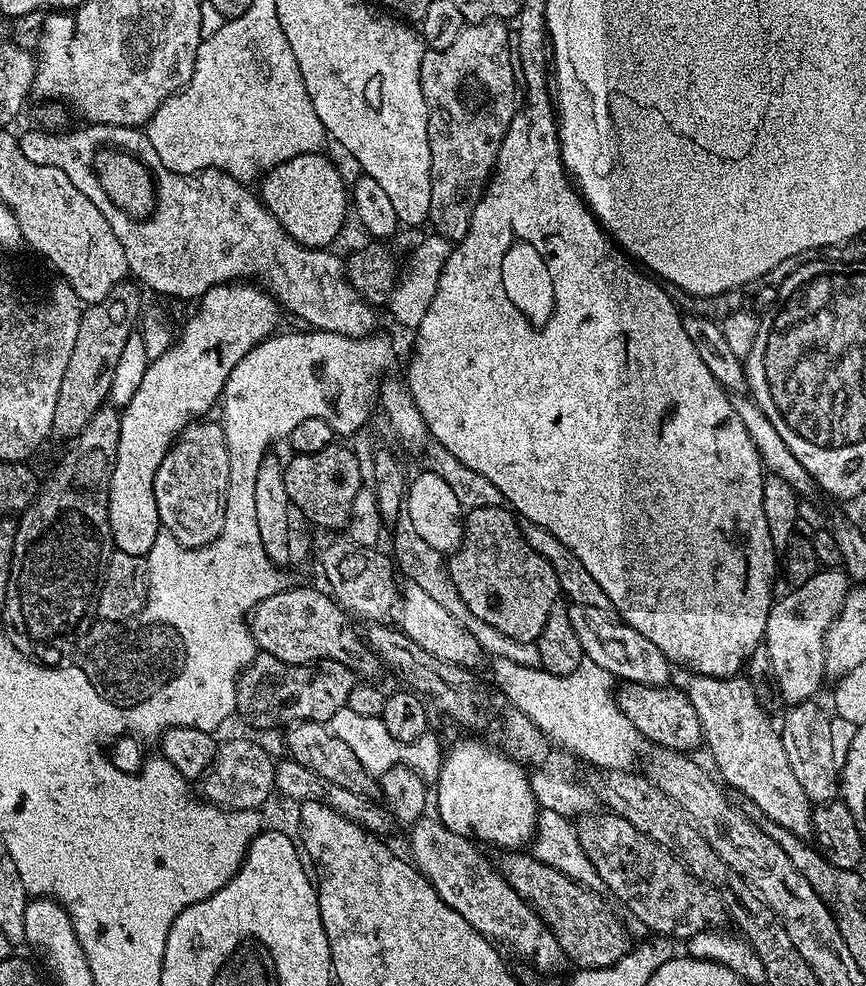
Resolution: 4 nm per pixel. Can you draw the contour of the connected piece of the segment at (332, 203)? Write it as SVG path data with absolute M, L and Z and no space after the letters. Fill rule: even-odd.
M323 151L311 152L310 154L298 154L298 158L290 158L290 162L282 162L275 165L259 181L258 196L265 207L272 212L274 218L281 226L302 246L307 248L327 249L336 240L336 235L344 228L344 219L350 216L350 188L344 185L344 176L324 157Z

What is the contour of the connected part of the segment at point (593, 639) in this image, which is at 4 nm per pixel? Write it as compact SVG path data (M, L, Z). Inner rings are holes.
M572 604L568 617L574 626L574 634L578 634L578 642L582 642L587 660L598 662L598 666L602 666L602 670L606 670L617 681L651 688L662 688L669 683L669 660L664 657L662 650L658 650L658 646L654 646L654 642L650 642L650 638L642 638L642 634L638 634L638 630L629 624L581 604Z

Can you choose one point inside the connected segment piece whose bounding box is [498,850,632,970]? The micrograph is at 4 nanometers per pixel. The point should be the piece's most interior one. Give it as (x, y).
(591, 936)

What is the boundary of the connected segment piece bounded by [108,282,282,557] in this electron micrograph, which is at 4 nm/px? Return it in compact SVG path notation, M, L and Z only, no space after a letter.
M233 282L231 284L219 284L199 297L198 305L200 309L189 318L184 324L184 329L175 337L167 349L165 349L161 357L151 361L146 374L143 375L142 382L138 385L138 390L134 393L134 398L122 408L120 412L120 433L118 434L118 454L116 455L116 465L112 467L112 477L108 483L108 517L110 518L110 530L112 531L112 542L117 552L125 552L126 554L134 554L135 556L147 557L150 546L154 546L154 538L158 538L158 534L162 530L160 515L158 514L158 506L154 498L154 478L158 474L158 466L162 466L162 458L171 450L172 445L176 443L176 437L180 435L187 424L191 424L201 418L207 417L212 407L217 407L218 401L223 397L224 387L230 378L230 374L238 366L238 362L242 358L246 358L246 354L250 354L250 350L256 344L261 344L269 336L277 331L276 328L280 324L280 316L282 317L282 309L276 300L263 287L257 286L252 282Z

